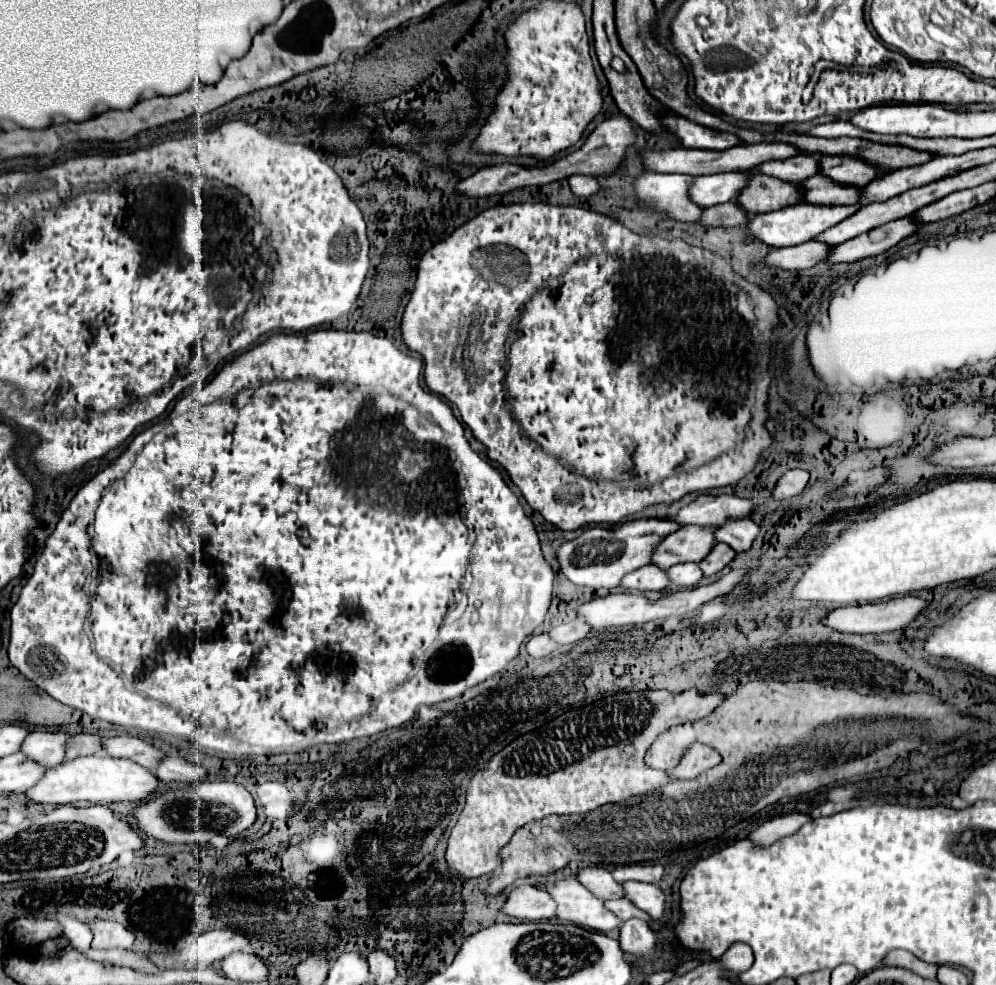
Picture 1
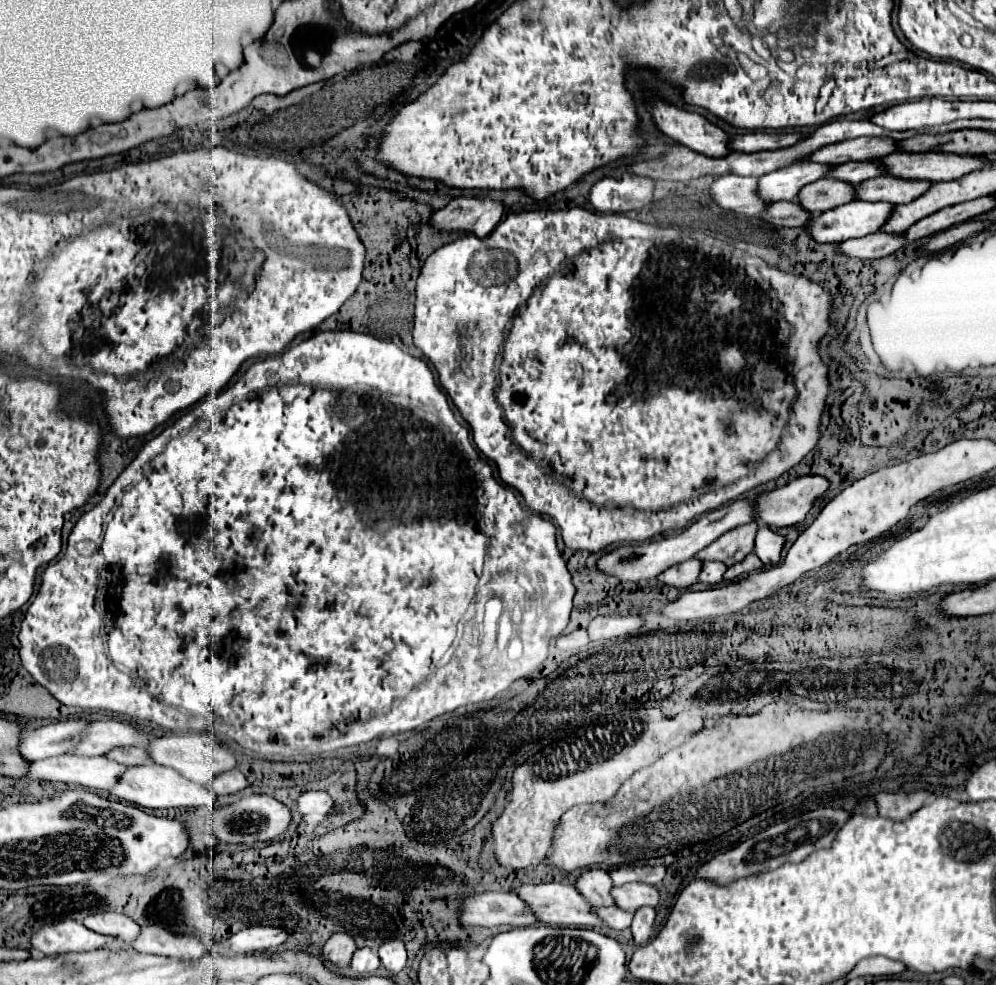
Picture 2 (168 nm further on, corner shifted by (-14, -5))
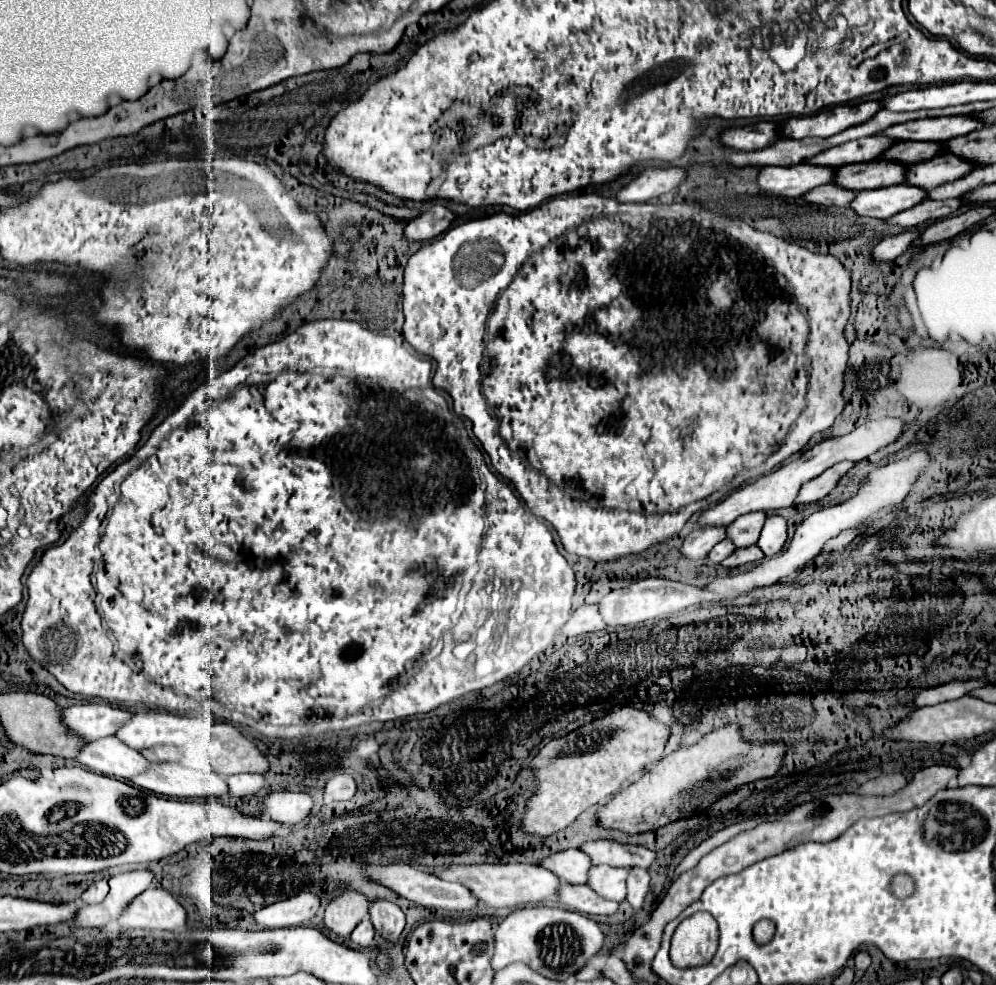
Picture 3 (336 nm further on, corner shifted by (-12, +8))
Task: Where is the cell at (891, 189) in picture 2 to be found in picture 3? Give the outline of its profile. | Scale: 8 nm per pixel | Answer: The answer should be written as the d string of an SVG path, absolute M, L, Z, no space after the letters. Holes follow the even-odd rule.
M945 153L929 161L911 163L907 171L907 183L929 191L933 189L933 185L943 185L945 181L957 181L957 177L965 177L965 173L971 173L971 169L975 167L979 165L953 153Z

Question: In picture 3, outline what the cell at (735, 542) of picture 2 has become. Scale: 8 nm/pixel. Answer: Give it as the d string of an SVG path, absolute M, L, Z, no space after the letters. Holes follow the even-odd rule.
M747 513L741 515L737 521L733 521L727 527L727 537L735 543L735 547L749 547L755 545L759 539L759 533L763 529L767 515L765 513Z

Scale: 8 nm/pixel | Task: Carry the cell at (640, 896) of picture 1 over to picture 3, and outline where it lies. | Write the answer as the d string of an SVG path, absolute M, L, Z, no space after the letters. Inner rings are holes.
M597 865L597 867L589 869L587 885L599 897L621 903L625 899L625 879L627 879L627 869L609 867L609 865Z

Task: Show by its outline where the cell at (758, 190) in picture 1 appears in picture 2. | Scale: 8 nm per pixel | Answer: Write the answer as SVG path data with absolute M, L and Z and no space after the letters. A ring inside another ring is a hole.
M825 178L803 186L803 190L799 190L797 196L799 206L803 206L803 210L811 214L831 210L851 200L853 200L853 186L839 180L825 180Z

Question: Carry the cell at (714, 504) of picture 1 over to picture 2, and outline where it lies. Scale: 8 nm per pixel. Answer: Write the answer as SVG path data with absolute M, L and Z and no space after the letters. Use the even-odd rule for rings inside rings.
M799 476L787 486L755 498L755 522L765 526L793 526L805 520L813 502L829 488L823 476Z

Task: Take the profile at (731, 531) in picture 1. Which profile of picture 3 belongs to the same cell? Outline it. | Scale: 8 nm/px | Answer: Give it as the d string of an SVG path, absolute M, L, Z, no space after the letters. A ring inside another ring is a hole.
M767 517L757 543L765 553L765 557L777 555L783 549L785 541L787 541L787 521L783 517Z

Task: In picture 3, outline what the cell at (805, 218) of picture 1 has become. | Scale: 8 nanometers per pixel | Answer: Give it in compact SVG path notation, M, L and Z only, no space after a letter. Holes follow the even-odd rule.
M891 185L891 187L883 187L883 189L859 191L855 195L851 207L863 217L889 219L889 217L925 201L925 193L927 191L917 189L915 185Z

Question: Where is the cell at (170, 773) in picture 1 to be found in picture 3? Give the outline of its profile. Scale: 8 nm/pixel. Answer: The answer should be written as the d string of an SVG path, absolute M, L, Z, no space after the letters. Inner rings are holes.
M255 773L231 775L231 777L227 777L227 785L229 785L229 793L233 797L253 797L253 795L259 795L267 787L265 777L255 775Z

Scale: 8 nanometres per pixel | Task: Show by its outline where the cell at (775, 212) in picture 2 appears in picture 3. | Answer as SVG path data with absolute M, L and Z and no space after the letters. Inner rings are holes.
M831 183L831 185L821 185L819 189L813 189L803 195L805 201L809 203L819 203L819 205L843 205L847 207L849 201L855 197L855 191L851 189L841 189L841 185Z

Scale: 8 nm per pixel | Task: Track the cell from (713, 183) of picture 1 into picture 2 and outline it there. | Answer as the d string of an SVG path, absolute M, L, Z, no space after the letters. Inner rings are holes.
M799 162L787 168L773 170L771 174L763 174L757 180L757 198L763 202L779 202L779 200L791 200L795 202L797 192L819 178L827 174L829 166L815 164L815 162Z

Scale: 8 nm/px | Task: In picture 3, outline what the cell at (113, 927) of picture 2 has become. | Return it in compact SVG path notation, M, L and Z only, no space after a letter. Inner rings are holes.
M99 879L93 883L83 895L81 899L88 905L97 905L103 902L107 893L109 892L109 885L107 879Z

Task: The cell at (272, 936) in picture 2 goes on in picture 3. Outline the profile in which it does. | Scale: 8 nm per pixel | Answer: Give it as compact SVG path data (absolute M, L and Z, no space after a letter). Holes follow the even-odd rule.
M301 891L293 897L277 901L255 913L255 921L261 929L281 929L297 927L309 923L321 907L321 899L315 893Z

